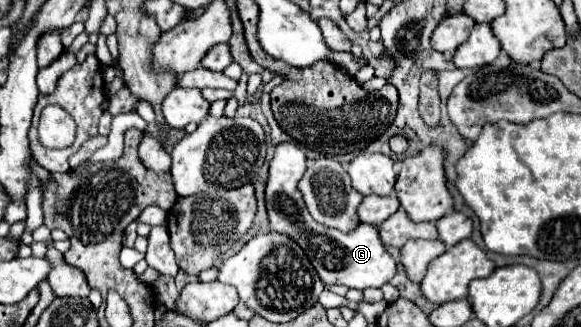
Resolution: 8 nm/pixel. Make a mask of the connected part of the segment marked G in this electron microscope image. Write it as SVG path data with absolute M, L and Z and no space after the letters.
M281 143L275 147L275 155L269 163L269 177L265 185L265 205L271 231L291 237L309 257L315 271L325 285L345 285L349 289L367 289L385 285L397 271L393 257L379 241L379 233L373 225L357 225L351 233L341 233L319 225L307 211L299 191L299 181L305 173L305 153L295 143Z

